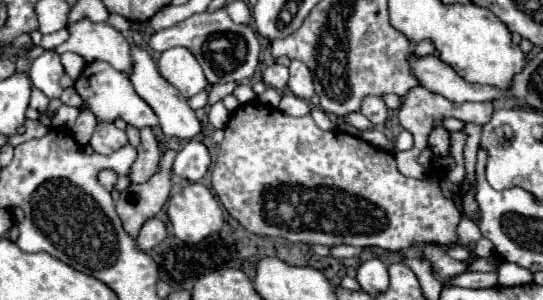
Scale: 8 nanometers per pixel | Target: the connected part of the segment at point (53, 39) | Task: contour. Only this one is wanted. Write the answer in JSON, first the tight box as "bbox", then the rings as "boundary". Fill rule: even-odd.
{"bbox":[40,28,69,49],"boundary":[[[63,28],[56,33],[45,35],[42,37],[40,42],[40,46],[45,49],[53,49],[59,45],[61,45],[66,39],[68,39],[69,33],[67,28]]]}

